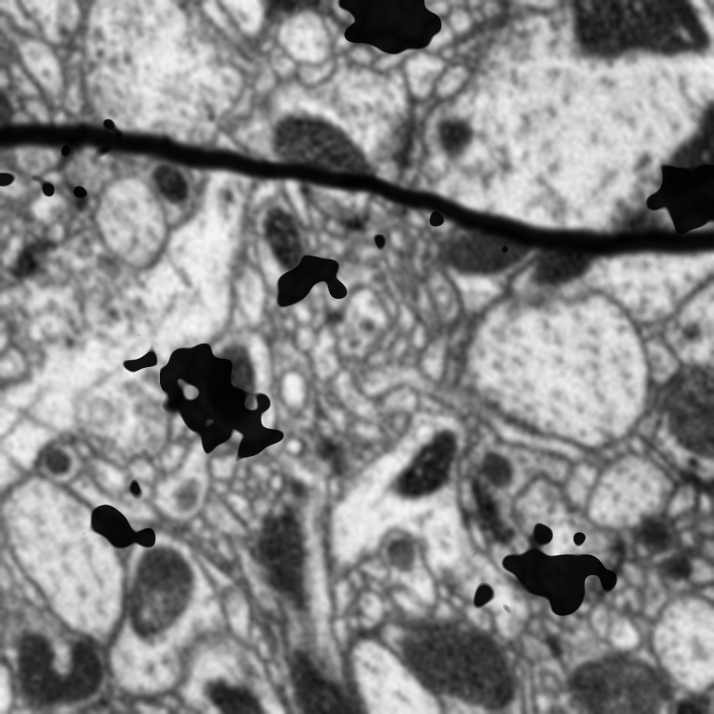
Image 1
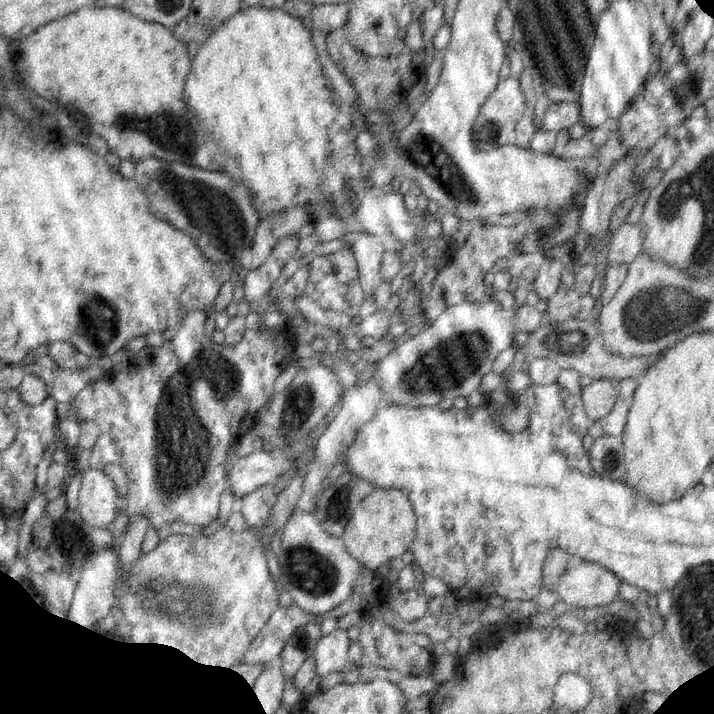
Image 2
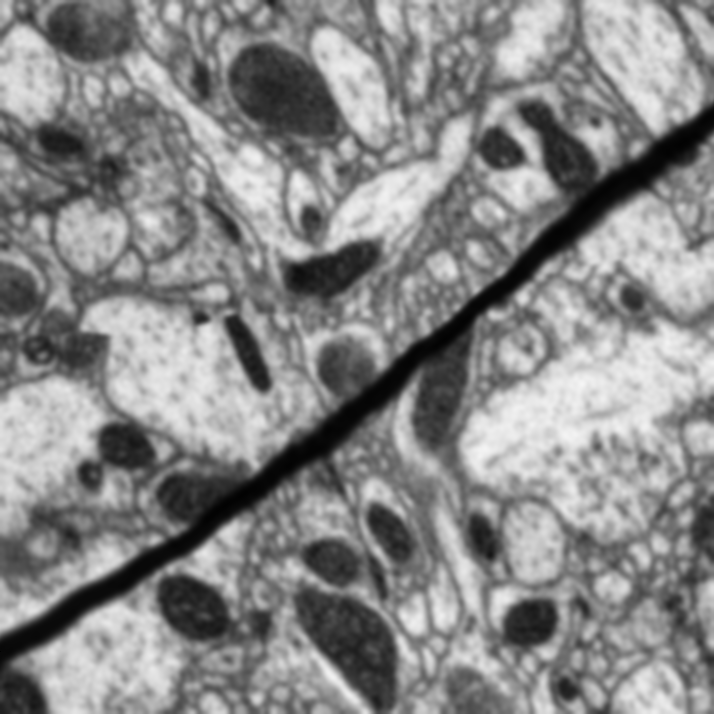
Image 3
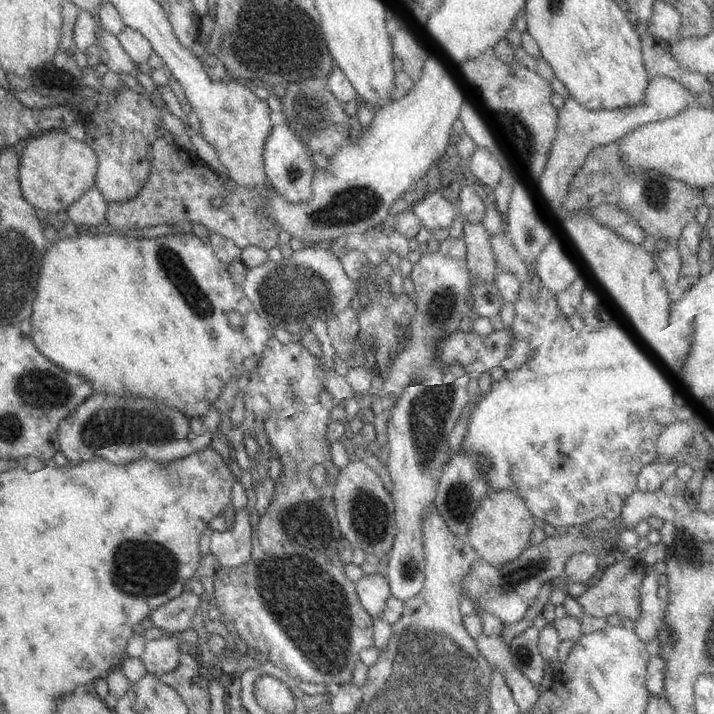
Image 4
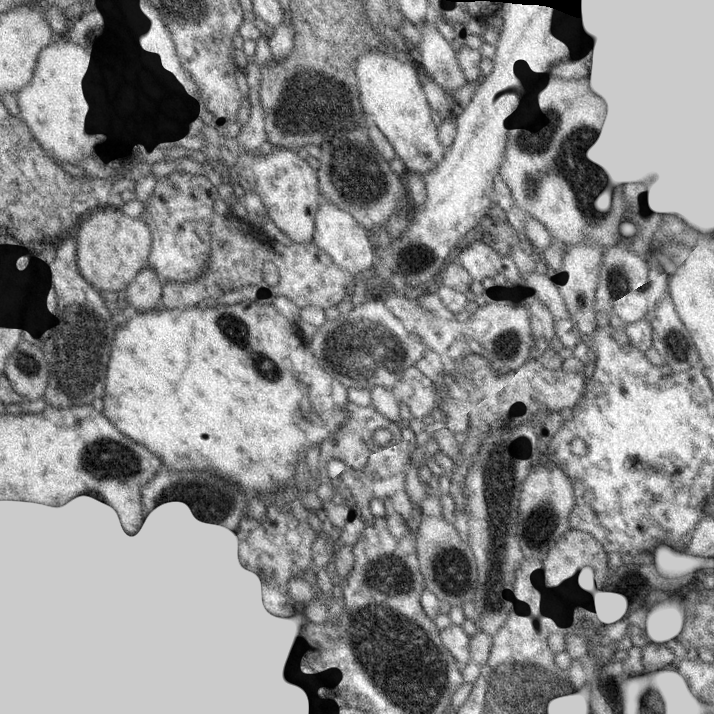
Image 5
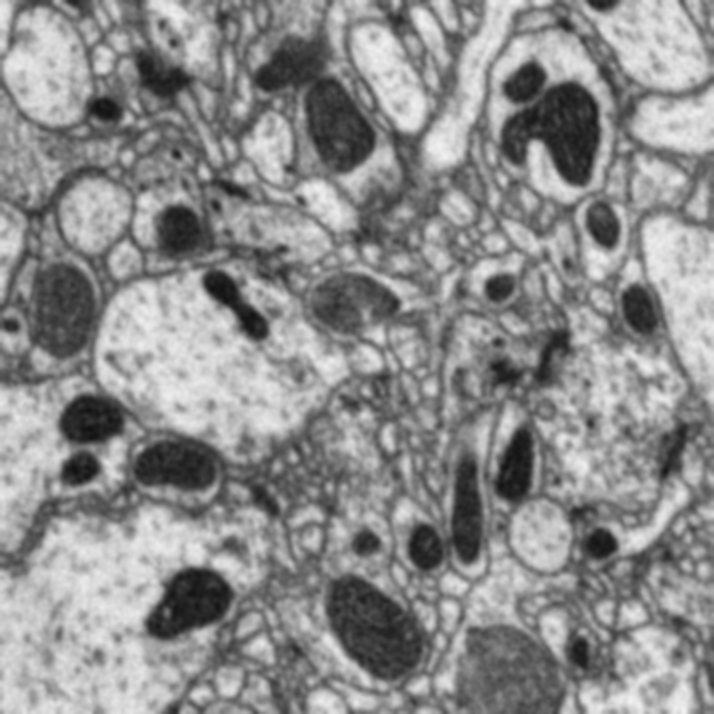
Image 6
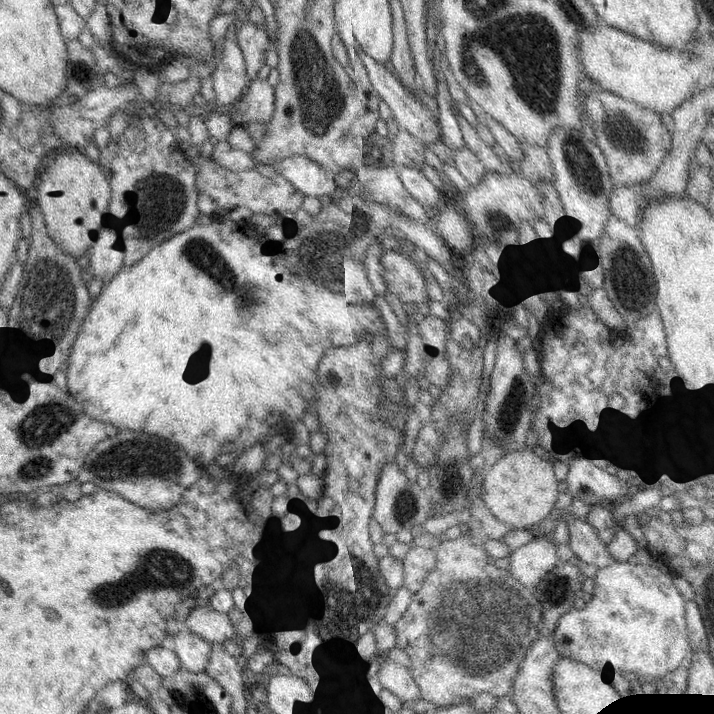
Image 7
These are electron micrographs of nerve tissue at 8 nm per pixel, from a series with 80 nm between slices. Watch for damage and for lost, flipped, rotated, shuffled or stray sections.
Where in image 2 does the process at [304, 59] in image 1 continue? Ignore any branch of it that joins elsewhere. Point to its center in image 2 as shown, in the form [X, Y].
[98, 500]

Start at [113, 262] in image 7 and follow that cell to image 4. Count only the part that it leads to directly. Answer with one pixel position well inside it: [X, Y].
[90, 209]

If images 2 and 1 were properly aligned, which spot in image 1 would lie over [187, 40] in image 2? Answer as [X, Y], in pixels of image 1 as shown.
[645, 325]

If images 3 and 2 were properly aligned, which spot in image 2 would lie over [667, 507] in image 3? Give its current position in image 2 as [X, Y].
[487, 598]

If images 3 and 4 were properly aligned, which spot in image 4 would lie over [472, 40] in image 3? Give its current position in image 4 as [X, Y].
[421, 8]

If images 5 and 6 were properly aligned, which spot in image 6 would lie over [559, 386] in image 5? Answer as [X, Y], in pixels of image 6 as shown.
[525, 350]

